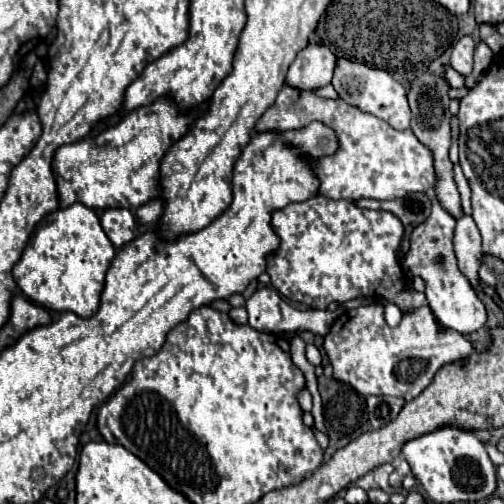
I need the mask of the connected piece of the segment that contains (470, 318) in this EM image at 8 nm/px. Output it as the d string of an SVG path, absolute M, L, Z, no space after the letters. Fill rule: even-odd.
M430 194L432 200L432 212L426 218L426 222L422 222L420 226L416 226L410 234L410 250L402 262L402 268L408 276L420 276L426 282L426 298L428 298L428 306L438 322L438 326L442 326L444 330L456 330L456 332L476 332L478 328L482 328L486 324L486 308L482 304L482 300L476 296L476 292L470 288L468 278L458 270L456 256L454 256L452 234L454 234L454 218L440 206L436 194ZM444 256L444 262L438 262L436 258Z

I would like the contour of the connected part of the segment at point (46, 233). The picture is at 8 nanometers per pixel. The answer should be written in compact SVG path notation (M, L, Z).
M76 202L42 218L12 274L18 288L32 302L48 310L74 312L82 318L90 318L90 314L98 310L106 270L114 254L116 248L106 238L96 212Z

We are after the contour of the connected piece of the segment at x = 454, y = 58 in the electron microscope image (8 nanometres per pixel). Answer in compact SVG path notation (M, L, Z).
M464 36L462 40L458 40L452 47L450 56L450 66L462 74L468 76L472 72L472 54L474 54L474 40L470 36Z

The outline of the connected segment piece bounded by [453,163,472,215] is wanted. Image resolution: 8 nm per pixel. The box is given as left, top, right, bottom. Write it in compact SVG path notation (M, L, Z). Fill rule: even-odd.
M459 163L454 165L453 170L454 179L461 197L463 212L465 214L472 215L470 186L462 173Z

